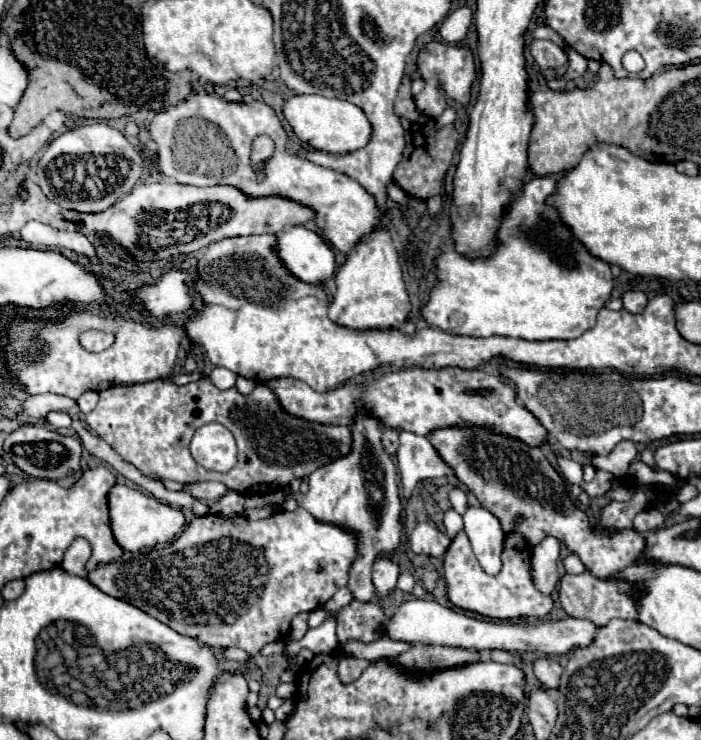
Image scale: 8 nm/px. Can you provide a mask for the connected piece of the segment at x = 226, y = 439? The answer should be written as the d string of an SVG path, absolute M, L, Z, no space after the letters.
M209 423L199 427L191 439L189 449L193 459L209 471L227 473L237 465L235 439L219 423Z

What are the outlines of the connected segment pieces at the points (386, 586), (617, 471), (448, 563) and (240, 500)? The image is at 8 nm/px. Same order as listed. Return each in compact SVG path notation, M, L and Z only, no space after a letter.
M385 555L377 557L377 561L373 563L373 585L377 587L379 597L383 597L391 589L395 589L399 573L401 573L401 569L399 569L399 565L395 561L391 561Z
M621 441L607 457L595 455L593 457L593 467L599 467L603 471L613 473L615 477L623 477L629 469L629 465L639 457L639 451L633 443L629 441Z
M461 531L451 541L451 545L445 553L445 581L447 581L449 601L463 611L473 611L473 613L477 613L481 617L489 617L489 619L501 619L501 621L521 619L521 617L543 619L551 611L553 599L549 595L541 595L531 581L531 565L529 565L531 551L529 549L531 549L529 543L525 543L525 539L521 539L519 535L507 535L503 557L501 557L503 569L499 575L491 577L477 563L471 543L469 543L467 535Z
M227 491L221 499L217 499L215 503L211 503L211 513L213 515L219 515L223 519L233 519L237 515L243 515L245 513L245 495L243 493L237 493L237 491Z

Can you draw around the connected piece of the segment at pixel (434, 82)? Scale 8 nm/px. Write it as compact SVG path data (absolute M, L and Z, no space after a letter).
M429 41L417 57L417 75L425 81L423 91L415 97L417 111L427 117L439 117L449 103L467 105L471 101L471 85L475 81L475 61L467 47Z

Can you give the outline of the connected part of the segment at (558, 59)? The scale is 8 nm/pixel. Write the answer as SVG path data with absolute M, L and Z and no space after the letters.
M533 41L531 55L533 55L535 63L543 69L555 69L555 67L561 67L567 63L565 51L551 41Z

